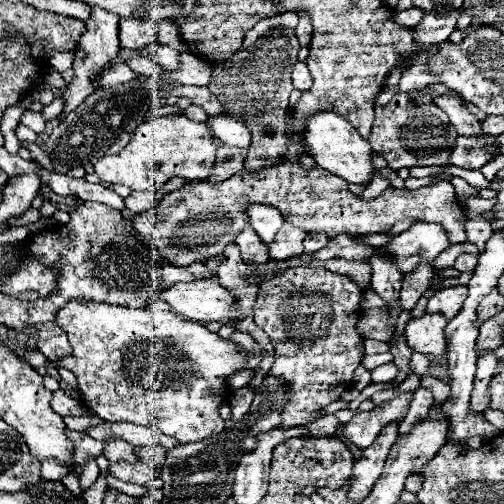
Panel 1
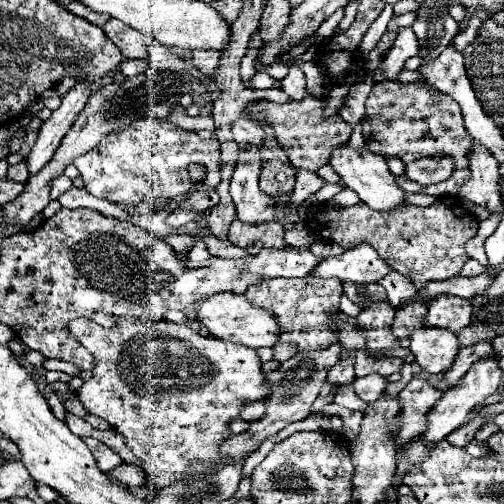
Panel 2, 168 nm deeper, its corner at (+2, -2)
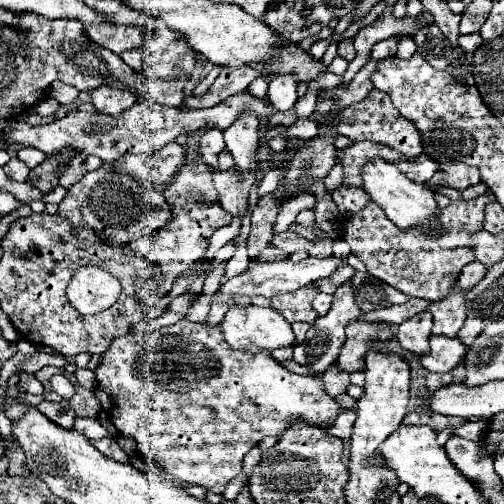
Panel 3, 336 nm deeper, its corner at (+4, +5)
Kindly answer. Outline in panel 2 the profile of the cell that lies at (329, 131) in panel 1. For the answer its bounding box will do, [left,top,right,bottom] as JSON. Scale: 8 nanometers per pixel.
[328,144,404,210]

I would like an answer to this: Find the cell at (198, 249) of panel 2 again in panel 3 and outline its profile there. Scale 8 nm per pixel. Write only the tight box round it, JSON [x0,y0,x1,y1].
[270,285,318,323]

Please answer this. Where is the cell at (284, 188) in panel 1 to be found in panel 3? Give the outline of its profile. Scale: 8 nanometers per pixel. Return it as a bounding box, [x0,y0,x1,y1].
[344,195,488,301]

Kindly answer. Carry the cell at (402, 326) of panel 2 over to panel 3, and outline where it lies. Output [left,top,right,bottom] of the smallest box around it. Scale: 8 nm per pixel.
[398,311,432,355]

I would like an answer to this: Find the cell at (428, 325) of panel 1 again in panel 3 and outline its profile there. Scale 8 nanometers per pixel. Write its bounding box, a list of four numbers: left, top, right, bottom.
[422,337,466,373]

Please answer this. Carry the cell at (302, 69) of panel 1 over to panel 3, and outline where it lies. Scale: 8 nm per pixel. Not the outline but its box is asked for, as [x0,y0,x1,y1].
[268,77,298,111]

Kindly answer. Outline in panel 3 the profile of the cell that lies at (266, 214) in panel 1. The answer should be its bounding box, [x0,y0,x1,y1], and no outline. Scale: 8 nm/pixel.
[224,111,258,175]

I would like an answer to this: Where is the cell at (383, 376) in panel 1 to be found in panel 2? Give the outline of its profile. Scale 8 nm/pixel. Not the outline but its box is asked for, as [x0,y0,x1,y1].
[354,374,388,404]

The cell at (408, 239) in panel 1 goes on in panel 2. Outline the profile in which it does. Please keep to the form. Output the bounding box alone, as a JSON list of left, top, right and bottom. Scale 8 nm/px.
[314,244,392,284]

